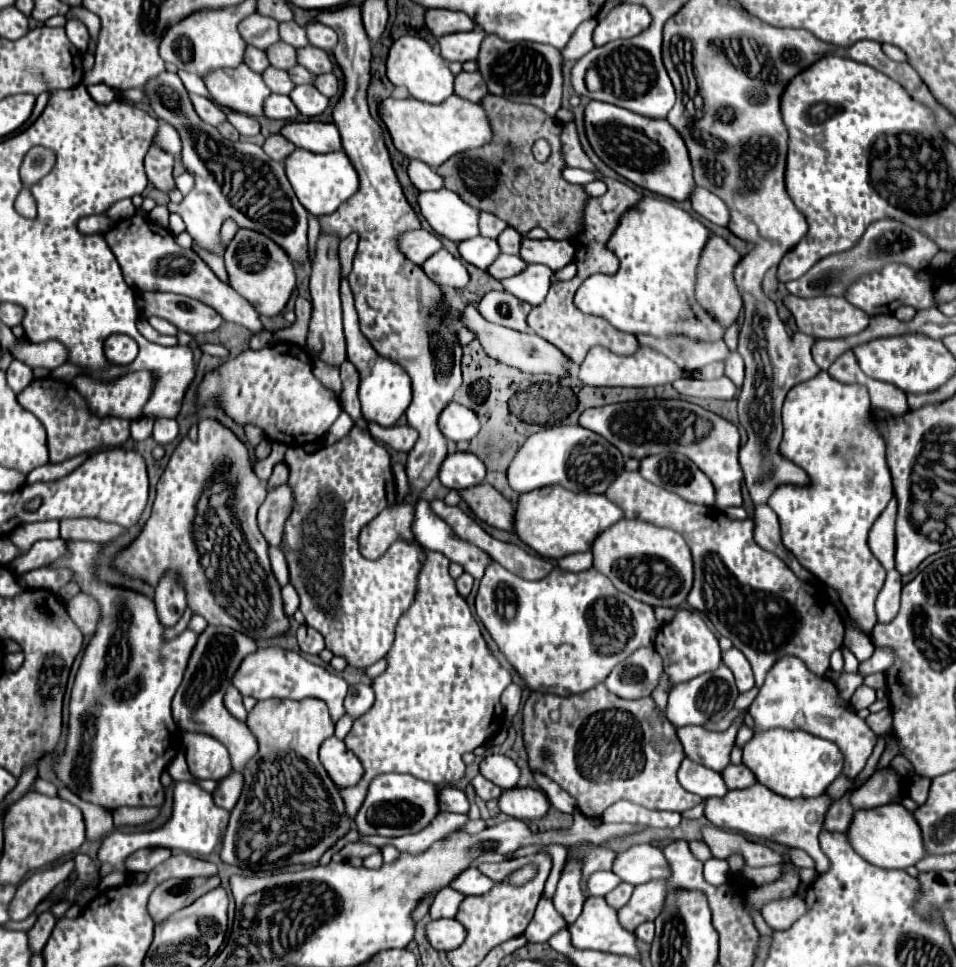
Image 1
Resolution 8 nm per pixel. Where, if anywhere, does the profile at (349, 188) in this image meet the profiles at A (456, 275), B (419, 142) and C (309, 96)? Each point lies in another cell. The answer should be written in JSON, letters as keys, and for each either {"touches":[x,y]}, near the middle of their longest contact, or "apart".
{"A":"apart","B":"apart","C":"apart"}

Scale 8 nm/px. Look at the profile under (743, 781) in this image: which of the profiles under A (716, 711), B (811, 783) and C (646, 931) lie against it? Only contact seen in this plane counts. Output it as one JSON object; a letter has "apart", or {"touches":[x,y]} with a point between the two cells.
{"A":"apart","B":{"touches":[751,771]},"C":"apart"}

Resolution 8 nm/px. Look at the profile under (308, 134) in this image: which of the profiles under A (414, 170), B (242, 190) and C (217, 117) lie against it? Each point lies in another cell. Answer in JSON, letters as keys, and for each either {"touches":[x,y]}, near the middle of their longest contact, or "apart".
{"A":"apart","B":"apart","C":"apart"}

